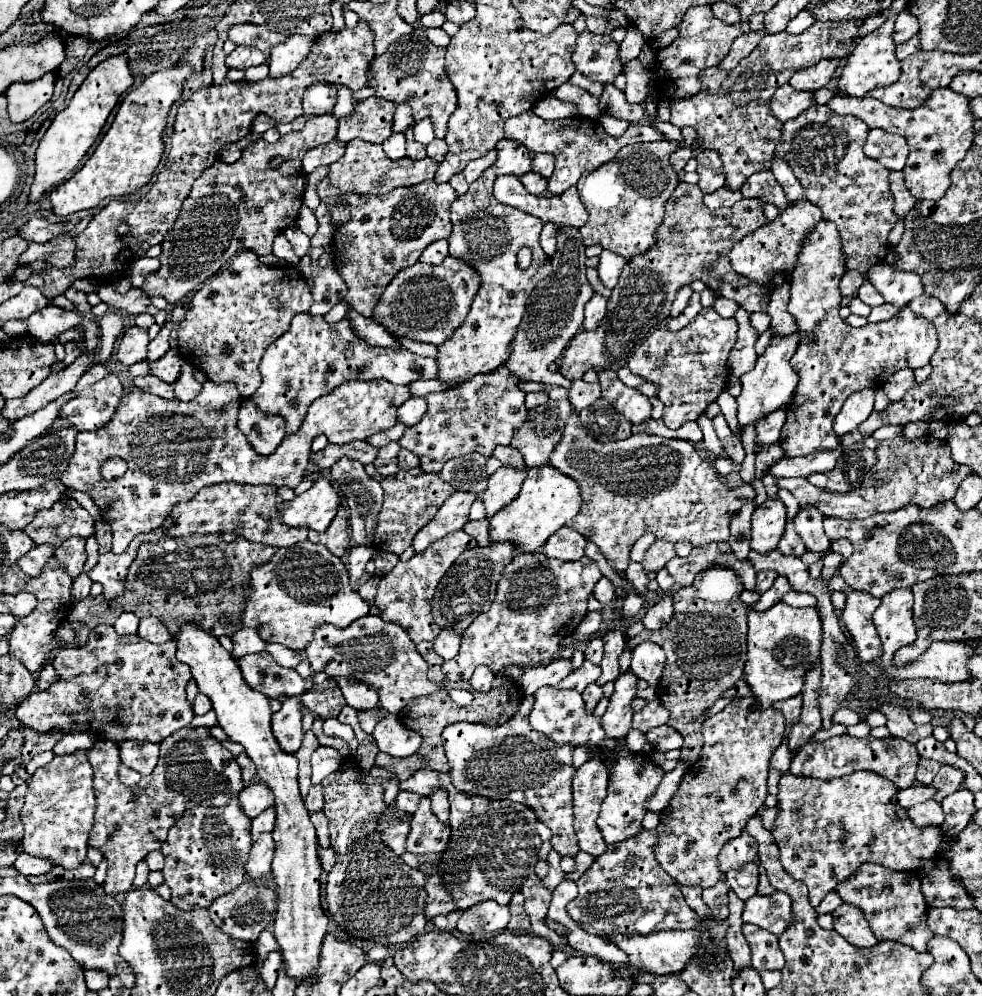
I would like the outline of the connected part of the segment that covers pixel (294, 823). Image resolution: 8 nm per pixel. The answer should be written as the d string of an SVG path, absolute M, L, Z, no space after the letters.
M190 622L180 626L174 640L178 644L176 658L190 666L200 692L212 700L220 728L230 736L232 742L240 742L246 748L246 754L256 764L260 782L264 782L276 796L276 826L272 832L276 850L272 874L278 888L278 912L274 920L274 936L282 948L286 972L296 980L304 980L314 976L314 968L318 968L320 948L330 920L320 906L322 868L318 862L318 842L310 822L310 812L304 808L304 800L298 790L298 760L294 754L282 752L272 736L270 700L254 692L244 682L238 662L228 650L222 648L218 638Z

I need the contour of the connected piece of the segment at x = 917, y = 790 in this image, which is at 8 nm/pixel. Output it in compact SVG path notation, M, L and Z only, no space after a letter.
M910 786L906 790L898 790L892 798L892 804L898 804L902 808L910 808L914 804L920 804L920 802L926 802L926 800L932 800L934 796L934 788L932 786Z

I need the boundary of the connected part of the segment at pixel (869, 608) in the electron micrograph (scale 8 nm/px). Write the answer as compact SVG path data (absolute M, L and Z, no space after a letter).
M852 590L848 592L848 600L842 610L842 620L854 638L860 660L864 662L874 662L880 658L882 646L872 624L872 614L878 606L880 606L878 598L868 596L866 592Z

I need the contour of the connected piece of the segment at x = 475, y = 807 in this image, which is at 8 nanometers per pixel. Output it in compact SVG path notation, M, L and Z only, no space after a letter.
M418 770L398 784L400 790L416 792L420 796L428 796L434 786L450 792L452 838L440 858L446 862L446 886L454 892L454 904L458 904L458 910L466 910L484 900L508 904L512 894L520 890L522 882L534 874L538 862L542 840L532 828L536 824L532 808L510 800L488 800L464 794L454 788L450 774L434 770Z

